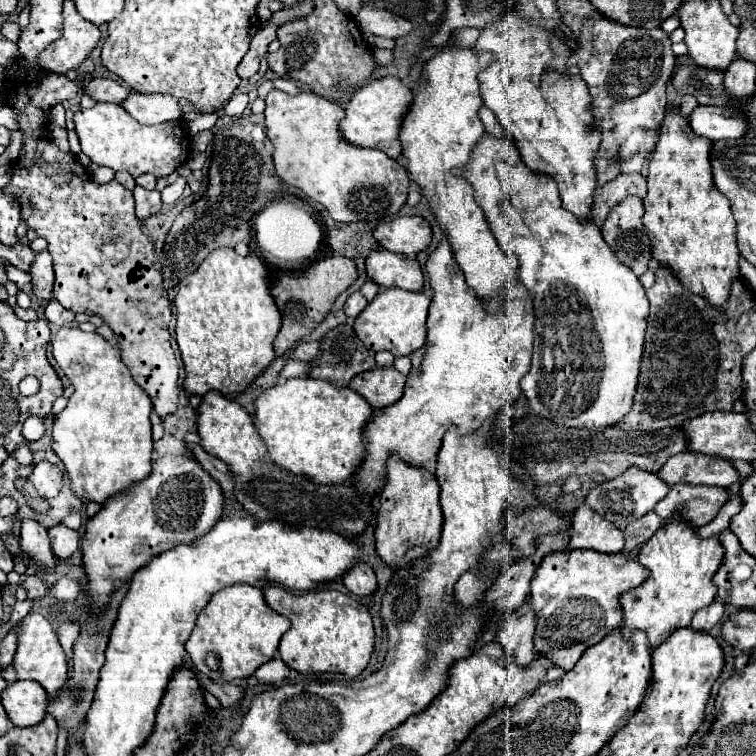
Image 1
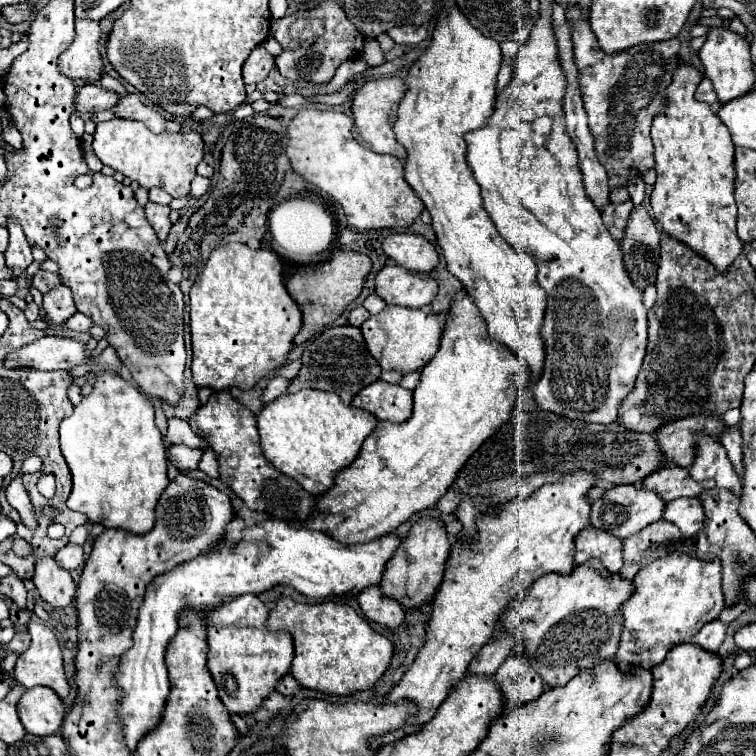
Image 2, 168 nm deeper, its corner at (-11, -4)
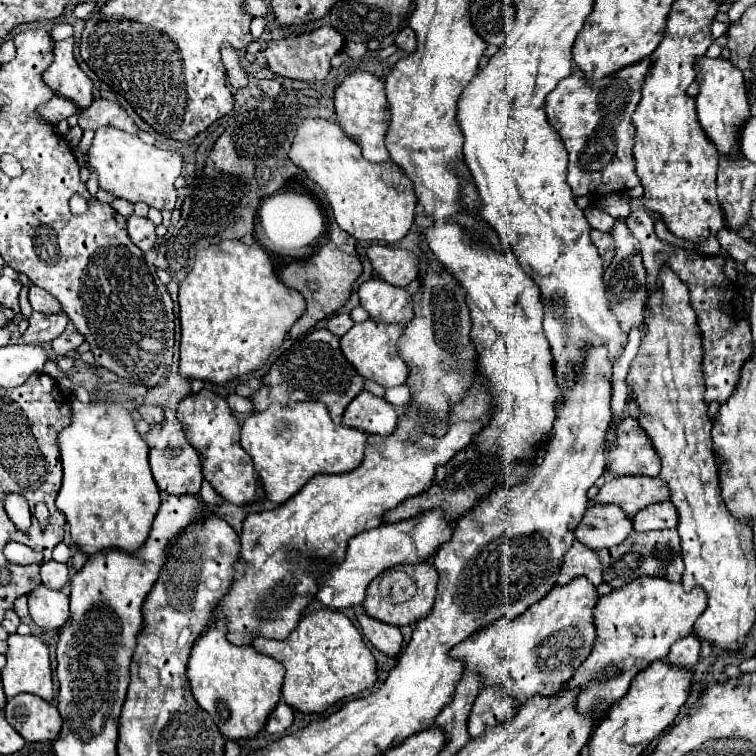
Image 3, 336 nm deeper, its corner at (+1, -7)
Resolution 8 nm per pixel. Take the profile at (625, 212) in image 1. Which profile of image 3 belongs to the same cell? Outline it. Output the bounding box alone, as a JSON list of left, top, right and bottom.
[604,221,646,333]

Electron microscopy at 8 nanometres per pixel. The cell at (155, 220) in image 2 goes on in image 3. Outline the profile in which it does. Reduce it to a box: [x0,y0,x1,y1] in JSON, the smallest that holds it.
[128,215,156,251]

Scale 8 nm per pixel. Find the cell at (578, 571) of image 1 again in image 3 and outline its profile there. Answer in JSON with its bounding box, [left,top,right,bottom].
[450,577,600,703]

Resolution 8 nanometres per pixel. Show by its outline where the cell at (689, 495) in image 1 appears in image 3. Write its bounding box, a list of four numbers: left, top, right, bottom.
[632,501,678,531]

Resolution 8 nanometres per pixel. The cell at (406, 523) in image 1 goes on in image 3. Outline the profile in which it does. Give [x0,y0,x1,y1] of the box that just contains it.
[362,561,438,627]

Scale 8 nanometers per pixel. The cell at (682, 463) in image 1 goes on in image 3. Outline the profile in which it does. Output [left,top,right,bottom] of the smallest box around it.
[594,475,668,517]

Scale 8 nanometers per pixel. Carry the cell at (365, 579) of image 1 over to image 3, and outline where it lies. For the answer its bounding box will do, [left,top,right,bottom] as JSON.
[356,607,402,655]

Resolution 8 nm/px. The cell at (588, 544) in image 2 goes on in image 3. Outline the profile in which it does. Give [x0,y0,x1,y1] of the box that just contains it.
[558,539,602,585]

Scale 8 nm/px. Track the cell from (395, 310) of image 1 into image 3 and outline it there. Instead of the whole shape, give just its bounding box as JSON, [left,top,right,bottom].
[340,319,408,387]

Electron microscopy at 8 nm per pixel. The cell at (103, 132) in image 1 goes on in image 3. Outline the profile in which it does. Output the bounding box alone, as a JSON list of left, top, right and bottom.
[88,127,184,211]

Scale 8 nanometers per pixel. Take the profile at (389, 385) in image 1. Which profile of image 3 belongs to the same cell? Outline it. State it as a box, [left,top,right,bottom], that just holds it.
[342,391,398,435]

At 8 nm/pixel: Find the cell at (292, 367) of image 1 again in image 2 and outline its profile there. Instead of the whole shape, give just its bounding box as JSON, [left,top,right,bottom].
[262,376,290,404]

